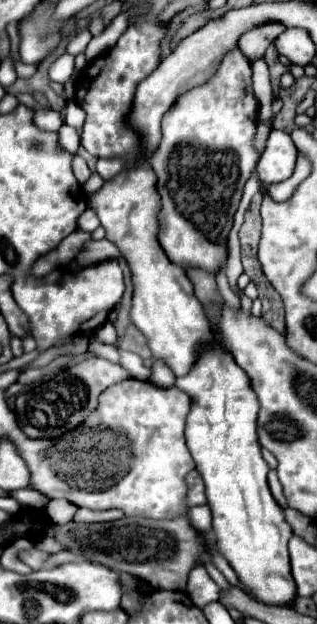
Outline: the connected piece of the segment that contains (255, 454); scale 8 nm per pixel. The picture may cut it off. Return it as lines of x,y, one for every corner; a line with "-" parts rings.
219,345
205,347
203,355
197,359
189,375
175,379
175,387
189,393
193,399
191,413
187,417
185,439
187,447
197,463
197,471
201,473
207,489
207,499
213,511
213,531
217,535
217,549
235,569
243,585
251,591
251,595
267,605
287,605
295,597
295,583
291,577
289,567
289,553
287,543
293,535
289,523
285,521
283,509
273,499
267,473
269,465
261,455
261,447
257,441
257,413
259,413
259,399
251,389
247,373
227,355

